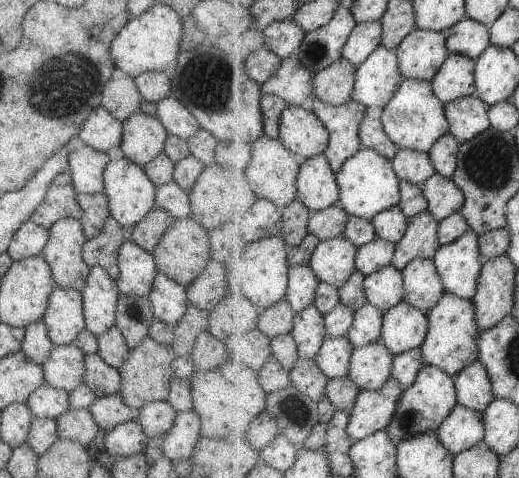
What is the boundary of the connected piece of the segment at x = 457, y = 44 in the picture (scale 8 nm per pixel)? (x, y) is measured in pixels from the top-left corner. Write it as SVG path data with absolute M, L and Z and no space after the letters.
M469 17L456 23L446 33L451 54L466 55L476 61L491 45L490 28Z

